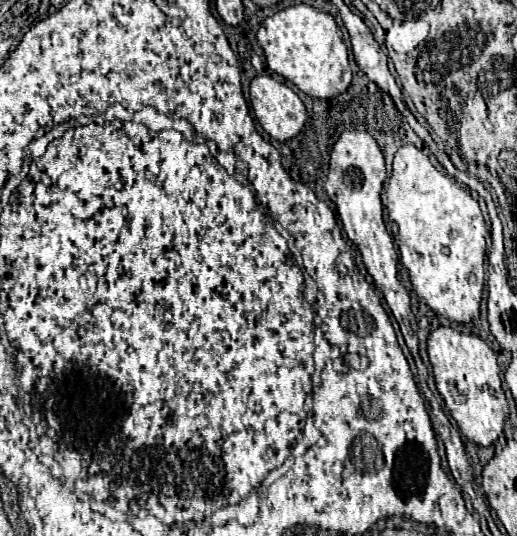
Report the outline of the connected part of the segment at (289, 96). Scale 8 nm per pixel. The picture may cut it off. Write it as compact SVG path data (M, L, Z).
M268 74L256 76L250 82L250 102L252 102L252 110L254 110L256 120L260 122L260 126L274 140L278 140L278 142L284 142L288 138L294 138L302 130L302 126L304 126L304 122L308 118L306 108L304 108L304 102L298 98L298 94L292 88L288 88L286 84L274 80Z

